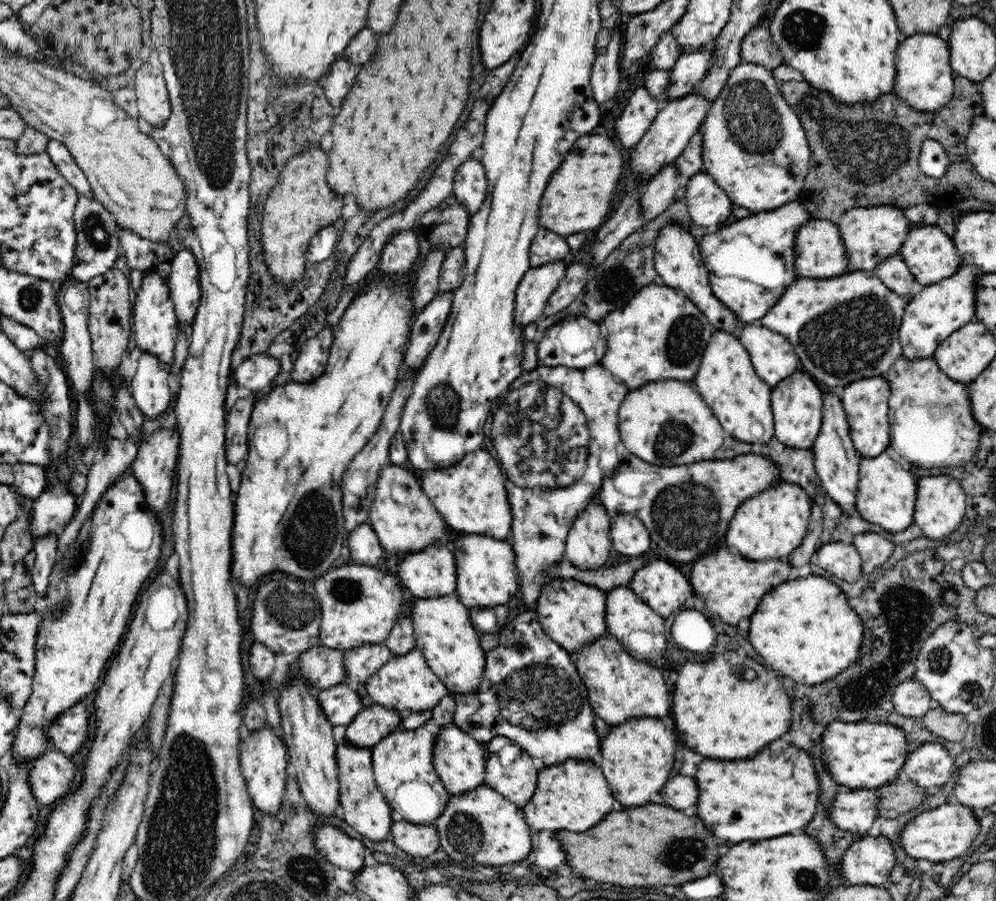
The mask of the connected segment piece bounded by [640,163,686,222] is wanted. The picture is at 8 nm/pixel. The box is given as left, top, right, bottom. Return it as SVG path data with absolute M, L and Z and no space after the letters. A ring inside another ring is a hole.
M672 163L664 166L646 186L643 186L640 207L647 222L661 216L668 206L676 201L676 190L685 184L685 180L679 174L677 166Z

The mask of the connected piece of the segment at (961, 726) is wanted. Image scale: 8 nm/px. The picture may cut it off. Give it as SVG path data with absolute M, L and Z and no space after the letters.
M939 707L928 710L917 722L935 736L941 736L950 742L960 742L968 728L964 716L965 714L946 712Z

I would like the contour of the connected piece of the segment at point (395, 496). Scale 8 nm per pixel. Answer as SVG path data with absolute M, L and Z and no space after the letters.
M386 464L378 470L378 482L374 488L374 500L367 523L376 531L383 550L390 554L414 554L424 550L426 546L450 542L444 518L438 514L420 482L410 471L399 465Z

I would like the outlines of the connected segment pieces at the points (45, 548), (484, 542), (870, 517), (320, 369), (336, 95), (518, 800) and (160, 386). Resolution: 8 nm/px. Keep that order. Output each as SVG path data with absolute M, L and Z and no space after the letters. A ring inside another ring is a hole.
M53 532L52 534L44 534L34 542L35 563L30 573L33 589L39 597L46 594L52 568L59 557L57 536L58 534L53 534Z
M458 534L462 538L456 538L456 542L451 542L454 546L450 547L456 561L456 594L460 602L470 610L508 604L519 587L513 546L508 541L484 535Z
M890 451L874 458L862 456L858 466L855 508L864 520L891 532L906 530L913 523L916 492L917 480L914 474Z
M323 328L316 336L309 338L298 352L298 358L290 374L291 382L308 383L322 376L328 362L330 346L332 346L332 330Z
M342 57L330 64L330 72L323 77L321 85L324 86L325 97L332 106L340 106L342 100L348 96L358 70L360 66Z
M496 736L488 744L483 745L485 760L485 784L505 796L520 808L530 802L538 782L538 768L534 766L532 757L520 745L511 742L505 736Z
M142 351L137 371L128 387L145 418L154 419L168 408L172 398L168 376L169 369L158 357Z

